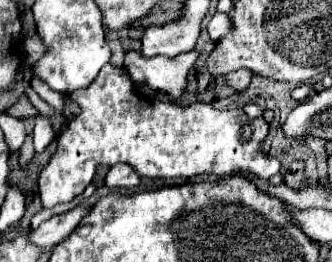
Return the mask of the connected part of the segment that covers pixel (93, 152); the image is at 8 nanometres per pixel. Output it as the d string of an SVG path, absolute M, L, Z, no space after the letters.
M104 65L90 87L78 89L70 93L70 99L80 107L80 115L68 121L62 135L58 135L58 147L50 159L50 163L42 169L38 177L38 191L42 207L52 209L60 203L70 203L76 195L80 195L88 183L94 179L96 167L100 165L116 165L128 163L132 165L140 177L150 179L170 179L170 177L196 177L196 175L232 175L246 171L252 177L268 179L278 173L280 161L262 153L262 145L268 137L268 125L260 119L250 119L248 115L234 115L232 111L218 111L208 103L190 103L180 107L174 101L156 101L144 99L134 89L128 73L122 67Z

